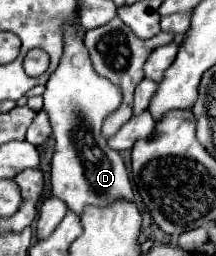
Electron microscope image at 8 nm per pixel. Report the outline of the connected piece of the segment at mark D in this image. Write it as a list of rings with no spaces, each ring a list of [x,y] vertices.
[[[66,27],[66,45],[58,69],[50,75],[44,91],[44,109],[50,119],[56,151],[52,157],[52,195],[62,199],[70,211],[82,213],[86,205],[104,207],[116,199],[132,199],[126,165],[116,149],[110,149],[100,133],[106,115],[122,103],[122,91],[92,67],[82,37]]]

